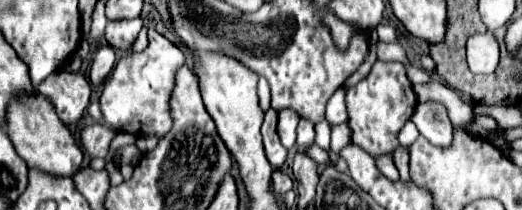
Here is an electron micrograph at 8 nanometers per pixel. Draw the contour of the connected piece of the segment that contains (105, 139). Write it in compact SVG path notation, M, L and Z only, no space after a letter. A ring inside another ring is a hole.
M94 123L94 125L86 125L82 129L80 143L82 143L82 147L86 143L84 151L86 151L88 157L106 157L108 147L110 147L110 141L114 139L114 135L116 135L116 131L104 127L104 125L96 125Z

